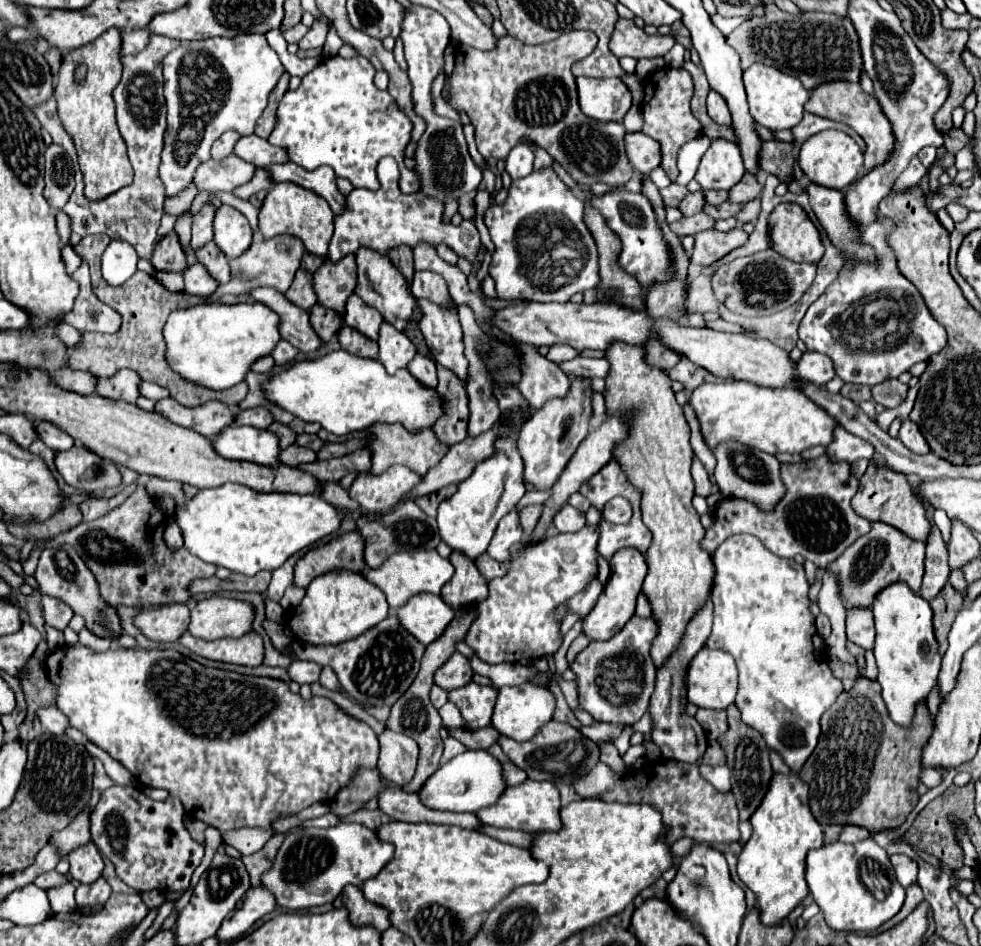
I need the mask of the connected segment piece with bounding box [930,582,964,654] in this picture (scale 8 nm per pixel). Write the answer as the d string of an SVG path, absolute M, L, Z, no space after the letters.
M948 582L940 590L940 594L930 600L930 606L934 612L934 634L938 640L940 654L944 654L948 648L948 632L950 632L954 618L956 618L958 610L962 608L962 604L964 604L962 594L958 590L954 590Z

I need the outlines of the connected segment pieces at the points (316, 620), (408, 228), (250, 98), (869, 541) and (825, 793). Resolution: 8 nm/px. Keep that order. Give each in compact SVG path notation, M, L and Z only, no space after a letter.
M334 570L318 576L306 588L304 600L294 610L300 622L294 624L292 616L288 624L296 640L306 642L310 646L324 646L324 644L340 644L364 634L368 628L380 624L388 616L388 612L390 608L380 588L370 584L362 574L348 570Z
M386 156L378 164L378 178L382 184L380 190L356 188L348 194L346 212L336 216L334 220L334 236L330 242L328 258L332 262L338 262L346 254L356 254L360 246L368 246L378 252L388 252L390 248L400 244L408 244L414 248L418 242L424 240L434 246L446 242L450 248L456 250L458 256L466 256L470 262L474 262L480 246L480 236L474 226L474 220L464 220L460 226L440 224L445 204L439 200L432 200L424 194L402 194L398 190L398 176L400 172L396 160Z
M264 34L182 42L164 58L164 96L168 106L168 128L164 134L160 178L164 180L166 196L174 196L184 186L188 186L188 182L192 180L192 172L196 172L198 164L210 160L212 142L226 130L235 130L240 136L254 133L256 120L264 112L268 96L276 88L282 72L284 66Z
M872 524L872 530L866 536L860 536L850 548L844 550L836 562L828 564L828 568L840 574L840 590L846 608L852 606L872 606L874 596L878 590L892 582L906 582L914 592L920 590L922 574L924 574L924 544L920 540L912 540L904 536L898 528L890 524Z
M866 676L856 678L852 690L842 692L830 710L822 716L822 734L816 750L800 770L800 776L810 786L810 808L814 818L826 824L858 824L868 828L870 832L878 832L884 828L900 826L912 808L918 802L918 782L920 782L920 754L924 744L932 734L932 718L928 704L916 706L916 716L912 718L912 728L900 728L886 710L886 704L880 694L880 684Z

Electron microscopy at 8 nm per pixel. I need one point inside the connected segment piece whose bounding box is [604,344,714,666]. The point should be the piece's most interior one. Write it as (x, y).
(656, 454)

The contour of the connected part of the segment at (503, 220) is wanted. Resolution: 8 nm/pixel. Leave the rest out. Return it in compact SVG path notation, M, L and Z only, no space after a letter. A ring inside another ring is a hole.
M552 168L534 170L526 178L512 182L504 206L496 206L490 214L484 214L496 246L488 272L496 282L498 298L568 302L576 292L586 292L598 284L596 244L582 220L582 212L582 200L572 194ZM556 244L566 244L568 256L554 260L552 248Z

